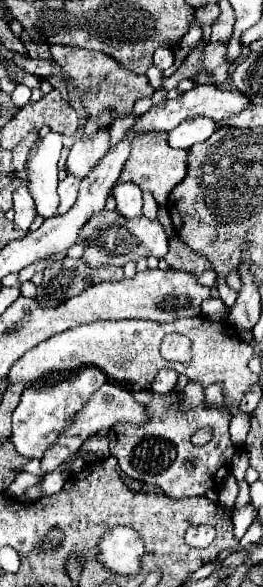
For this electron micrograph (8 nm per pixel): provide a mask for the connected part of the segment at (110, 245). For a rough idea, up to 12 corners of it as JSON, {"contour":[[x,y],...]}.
{"contour":[[104,209],[80,231],[90,267],[162,259],[160,221]]}

